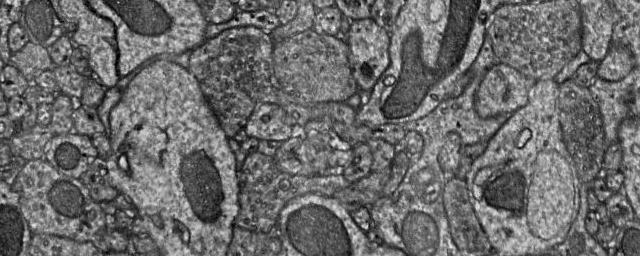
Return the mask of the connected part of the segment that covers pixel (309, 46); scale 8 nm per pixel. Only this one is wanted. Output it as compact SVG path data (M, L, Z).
M313 28L275 42L273 51L275 76L283 89L301 105L312 105L326 101L345 102L358 92L349 62L348 44Z

